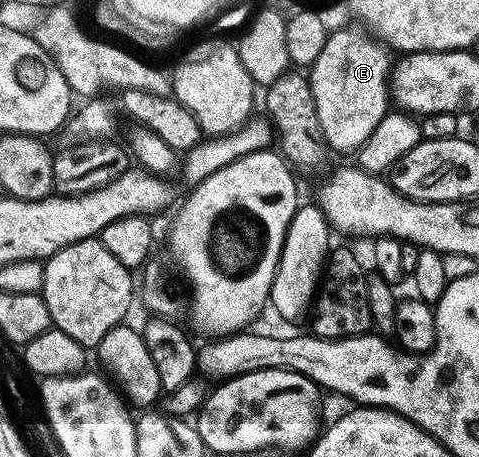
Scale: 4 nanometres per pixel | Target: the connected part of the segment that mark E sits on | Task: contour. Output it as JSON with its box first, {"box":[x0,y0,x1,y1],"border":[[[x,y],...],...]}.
{"box":[308,30,392,155],"border":[[[335,30],[328,45],[324,45],[324,53],[320,53],[320,61],[316,61],[308,75],[326,143],[331,152],[338,154],[339,151],[342,155],[348,154],[349,151],[350,154],[357,153],[368,141],[368,137],[376,133],[376,125],[380,125],[380,121],[384,121],[384,117],[392,111],[391,52],[377,38],[371,37],[365,30],[362,31]]]}

